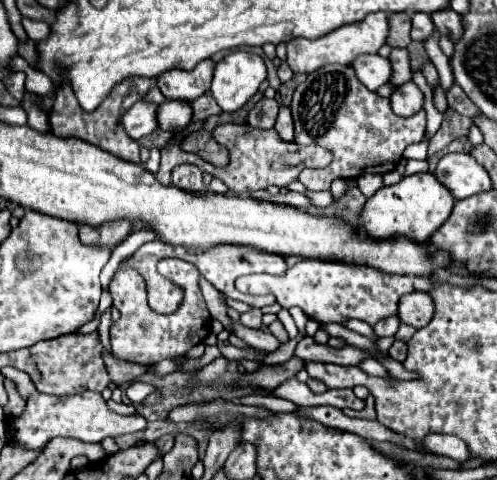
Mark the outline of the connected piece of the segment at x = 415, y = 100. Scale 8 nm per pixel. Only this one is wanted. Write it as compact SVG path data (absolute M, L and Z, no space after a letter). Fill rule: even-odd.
M407 82L403 86L399 86L393 94L391 94L391 108L395 114L407 118L417 114L423 108L423 92L419 90L419 86L415 82Z

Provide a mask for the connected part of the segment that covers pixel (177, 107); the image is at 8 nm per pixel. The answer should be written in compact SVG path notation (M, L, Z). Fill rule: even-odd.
M165 100L159 110L157 110L157 120L161 130L177 132L183 130L191 124L193 118L193 108L189 102L177 102L177 100Z

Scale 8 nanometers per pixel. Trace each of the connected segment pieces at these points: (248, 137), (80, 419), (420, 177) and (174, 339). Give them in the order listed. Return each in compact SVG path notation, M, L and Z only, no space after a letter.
M221 124L213 130L213 138L217 144L225 146L229 150L229 164L223 168L213 166L211 162L205 162L199 154L193 152L183 152L179 148L179 140L175 140L173 146L163 146L161 150L161 168L155 174L157 180L161 184L171 184L171 170L179 164L195 164L199 166L203 172L209 172L211 176L223 180L223 184L237 196L245 196L249 192L255 190L265 190L267 186L279 186L285 188L291 182L295 182L299 178L299 172L305 168L303 164L307 164L311 160L311 168L323 168L331 162L331 152L327 152L327 148L319 148L319 144L309 144L309 146L301 146L295 142L285 142L279 138L279 134L271 128L271 130L259 130L253 128L249 124Z
M35 392L27 398L27 406L21 416L13 418L13 426L9 428L9 440L19 444L25 450L41 450L55 436L69 438L85 438L85 442L101 442L103 438L139 432L147 426L147 418L141 414L121 416L111 412L105 406L105 400L97 392L83 392L75 396L49 396Z
M431 172L405 176L399 184L383 186L367 200L361 212L363 230L375 238L407 234L417 242L429 240L433 232L437 232L439 226L445 224L453 206L455 206L455 198L447 192L447 188L443 188L443 184L435 180Z
M173 260L173 268L165 272L165 278L183 290L183 300L173 314L157 314L147 304L147 286L143 276L139 276L131 268L117 270L109 284L109 292L113 296L113 306L121 312L121 318L111 326L111 354L119 360L129 360L147 366L165 358L181 356L189 352L195 344L203 342L211 332L211 314L201 296L197 276L199 272L193 264Z

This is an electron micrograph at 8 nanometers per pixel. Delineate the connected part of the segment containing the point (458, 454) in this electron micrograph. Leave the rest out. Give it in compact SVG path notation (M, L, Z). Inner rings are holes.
M427 436L427 440L423 442L423 446L429 450L429 452L435 452L435 454L441 454L441 456L449 456L457 462L465 462L469 460L469 452L467 452L467 446L463 444L463 440L455 438L455 436Z

